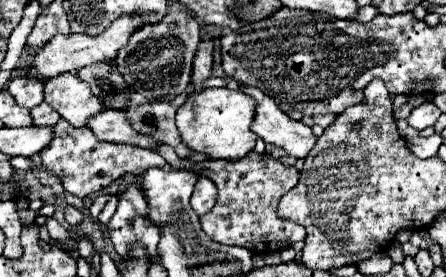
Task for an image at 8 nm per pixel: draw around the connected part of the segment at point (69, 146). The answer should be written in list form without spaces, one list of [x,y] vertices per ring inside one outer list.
[[[59,120],[59,124],[53,128],[53,138],[51,142],[39,152],[41,164],[47,168],[47,172],[63,184],[63,188],[77,196],[85,198],[89,194],[95,194],[103,188],[107,188],[113,180],[121,178],[123,174],[135,174],[139,176],[141,172],[147,172],[149,168],[163,168],[163,170],[173,170],[157,152],[139,148],[139,146],[127,146],[127,144],[109,144],[109,142],[99,142],[89,128],[75,128],[65,120]]]

